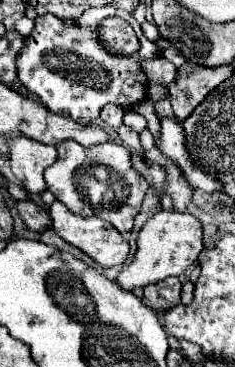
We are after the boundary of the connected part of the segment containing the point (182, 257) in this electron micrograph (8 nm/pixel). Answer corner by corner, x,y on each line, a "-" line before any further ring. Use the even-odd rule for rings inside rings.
159,209
139,231
135,259
119,273
117,283
121,289
133,291
135,287
147,287
149,283
157,283
169,275
181,275
197,261
201,249
203,225
195,215
177,209

